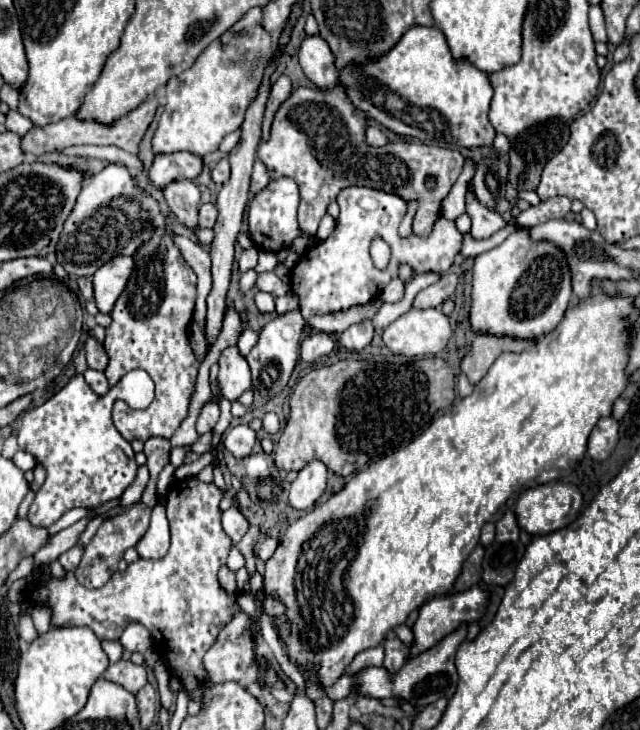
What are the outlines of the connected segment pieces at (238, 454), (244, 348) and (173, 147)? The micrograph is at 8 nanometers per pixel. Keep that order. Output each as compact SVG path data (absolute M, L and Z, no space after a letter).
M235 426L225 434L223 446L235 456L235 458L245 458L251 454L253 444L255 444L255 432L249 426Z
M245 330L245 332L241 334L239 342L237 342L239 354L241 354L241 356L247 356L249 350L251 350L255 344L257 344L257 332L253 332L253 330Z
M253 8L253 10L245 12L237 24L233 24L223 36L213 40L203 50L203 54L197 58L197 62L191 68L187 68L179 76L173 76L167 82L167 102L163 106L163 114L159 118L155 136L151 140L155 154L191 152L191 154L197 154L203 158L205 154L215 152L219 148L221 140L241 126L247 106L257 96L257 90L259 90L259 84L263 78L263 68L273 58L271 34L261 26L261 18L263 18L261 8Z

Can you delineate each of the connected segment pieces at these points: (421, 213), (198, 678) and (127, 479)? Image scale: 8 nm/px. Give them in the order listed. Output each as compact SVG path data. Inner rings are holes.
M297 88L279 106L269 140L259 144L257 158L267 166L273 180L289 176L299 184L301 204L297 219L301 226L301 238L289 246L291 252L303 254L307 250L307 240L315 236L319 220L325 216L329 202L335 200L339 190L347 186L383 190L403 198L405 202L417 200L419 208L413 216L413 234L431 234L433 224L441 216L441 202L461 174L465 158L459 150L417 141L410 141L409 144L395 142L383 148L373 148L365 142L365 122L367 116L351 106L343 88ZM427 178L435 178L433 188L427 186Z
M197 478L173 482L173 486L169 488L169 494L167 494L167 500L165 500L167 520L171 526L171 546L163 558L131 562L131 564L127 564L125 572L117 570L113 574L113 578L109 578L109 582L105 582L105 586L101 586L97 590L89 590L89 588L81 586L73 572L65 572L63 578L49 578L49 580L37 584L35 588L31 588L25 594L27 602L31 606L49 606L51 626L57 626L57 628L59 626L61 628L89 626L101 640L117 640L121 636L121 630L125 630L125 626L129 622L143 624L155 640L155 650L167 662L167 666L173 670L173 674L177 674L181 678L183 686L187 690L197 688L205 678L203 654L215 642L219 630L237 612L245 612L253 620L257 618L257 614L255 614L257 606L255 606L253 598L245 598L243 594L229 596L221 590L221 586L217 582L217 570L225 564L229 548L233 546L231 538L221 528L221 510L219 510L221 498L223 498L223 494L215 484L205 484L205 482L199 482Z
M77 374L43 406L25 412L23 426L17 432L19 448L29 452L47 472L45 484L29 508L27 518L33 526L47 528L71 508L99 508L119 498L135 480L135 452L111 422L113 402L109 394L97 396Z

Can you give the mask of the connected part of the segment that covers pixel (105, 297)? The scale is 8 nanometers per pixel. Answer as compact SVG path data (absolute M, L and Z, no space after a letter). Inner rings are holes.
M117 256L105 266L101 266L93 276L93 300L99 308L99 312L109 314L115 300L119 298L121 290L125 288L129 276L133 270L133 258L129 256Z

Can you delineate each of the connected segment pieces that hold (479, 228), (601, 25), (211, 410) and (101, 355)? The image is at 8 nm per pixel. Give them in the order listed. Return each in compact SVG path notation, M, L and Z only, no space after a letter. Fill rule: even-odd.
M467 194L467 212L473 220L471 234L475 238L489 238L493 232L497 232L509 224L501 214L491 212L489 208L481 206L473 194Z
M591 6L589 10L589 28L595 38L595 42L605 42L607 44L607 34L605 34L605 18L599 6Z
M207 402L207 404L201 408L201 414L199 414L199 418L197 418L197 432L199 432L199 434L211 432L217 420L219 420L219 406L217 406L217 402Z
M87 336L87 342L85 342L85 358L87 358L87 366L93 368L93 370L105 370L107 362L109 362L103 346L93 336Z

